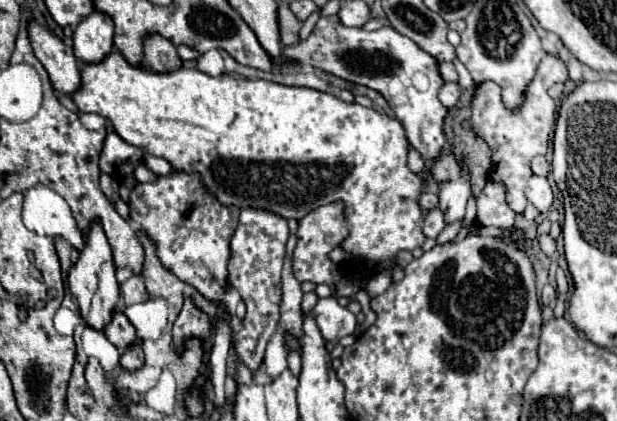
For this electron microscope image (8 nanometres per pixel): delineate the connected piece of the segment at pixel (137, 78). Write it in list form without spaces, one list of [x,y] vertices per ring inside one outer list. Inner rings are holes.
[[[112,52],[110,56],[106,56],[106,60],[98,62],[98,64],[84,64],[82,68],[82,88],[78,92],[72,94],[74,104],[80,108],[80,112],[94,112],[104,116],[106,120],[112,122],[114,130],[120,134],[120,138],[124,138],[128,144],[146,150],[152,156],[160,156],[164,160],[168,160],[172,164],[174,170],[186,172],[186,174],[194,174],[198,172],[202,178],[202,184],[206,188],[206,192],[210,196],[214,196],[220,204],[224,206],[236,206],[236,208],[254,208],[254,210],[270,210],[274,214],[278,214],[284,220],[302,220],[306,214],[310,214],[312,210],[320,208],[320,206],[328,206],[332,202],[342,202],[344,204],[344,218],[348,224],[348,236],[346,240],[340,244],[340,248],[344,248],[350,254],[348,260],[348,272],[350,274],[360,274],[360,276],[374,276],[380,272],[380,266],[388,260],[394,260],[402,250],[416,250],[424,244],[424,234],[422,234],[422,208],[420,208],[420,194],[422,194],[422,180],[408,168],[408,138],[406,138],[406,130],[400,124],[398,118],[392,118],[384,112],[378,112],[376,108],[366,108],[360,106],[356,102],[344,102],[340,98],[336,98],[334,94],[328,92],[320,92],[320,90],[312,90],[312,88],[300,88],[300,86],[284,86],[284,84],[276,84],[276,82],[268,82],[268,80],[252,80],[252,78],[242,78],[242,80],[232,80],[228,76],[218,76],[212,78],[208,74],[202,74],[200,70],[192,68],[180,68],[176,72],[168,72],[168,74],[156,74],[150,72],[148,68],[140,68],[140,66],[130,66],[124,56],[120,52]]]

